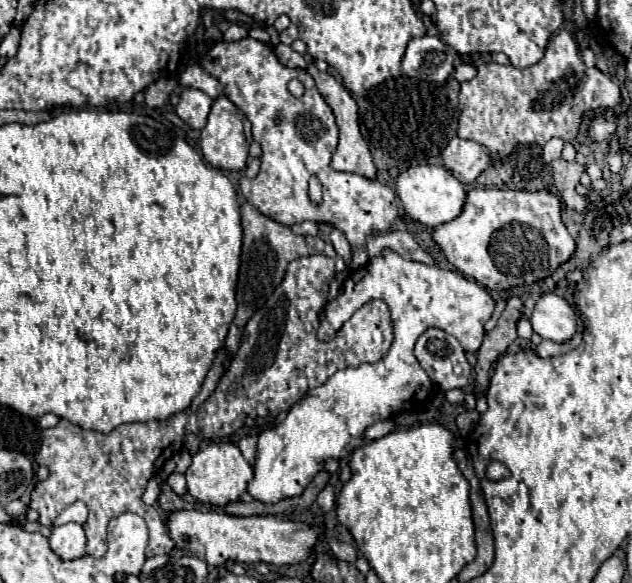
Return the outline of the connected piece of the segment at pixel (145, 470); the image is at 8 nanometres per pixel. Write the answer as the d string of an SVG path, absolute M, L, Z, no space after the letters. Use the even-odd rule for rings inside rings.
M181 411L181 413L175 413L171 415L171 419L167 421L147 421L147 422L135 422L129 423L129 425L119 425L115 427L111 433L107 435L101 435L101 433L95 433L95 431L85 431L73 423L69 423L67 419L61 419L57 423L57 427L51 427L51 429L43 429L41 433L41 449L35 457L35 461L39 465L45 465L49 467L51 475L47 481L39 483L35 487L35 497L31 497L31 509L39 511L39 523L45 525L45 527L51 527L55 517L65 509L69 507L71 503L75 501L83 501L89 509L89 517L87 521L83 523L83 531L87 535L87 555L93 555L93 557L103 557L105 551L107 551L107 539L105 539L105 531L107 531L107 523L117 517L119 513L137 513L139 517L145 519L145 523L149 525L149 545L147 545L147 557L155 557L155 555L167 555L171 549L173 549L173 541L169 539L167 531L165 531L165 525L163 525L163 519L159 515L159 511L155 507L147 507L143 501L141 501L141 493L145 491L147 483L151 477L155 477L159 474L164 466L165 458L167 454L173 455L180 451L184 442L184 435L186 433L185 423L187 423L187 411Z

